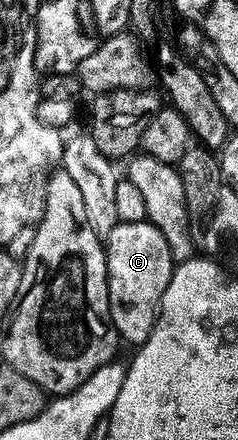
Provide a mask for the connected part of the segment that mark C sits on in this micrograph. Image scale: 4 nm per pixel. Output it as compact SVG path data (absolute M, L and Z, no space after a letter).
M146 219L120 223L109 237L109 283L111 286L111 321L119 332L120 341L142 342L149 338L153 318L159 315L159 297L165 290L167 281L175 271L176 261L167 250L165 238L159 235Z

